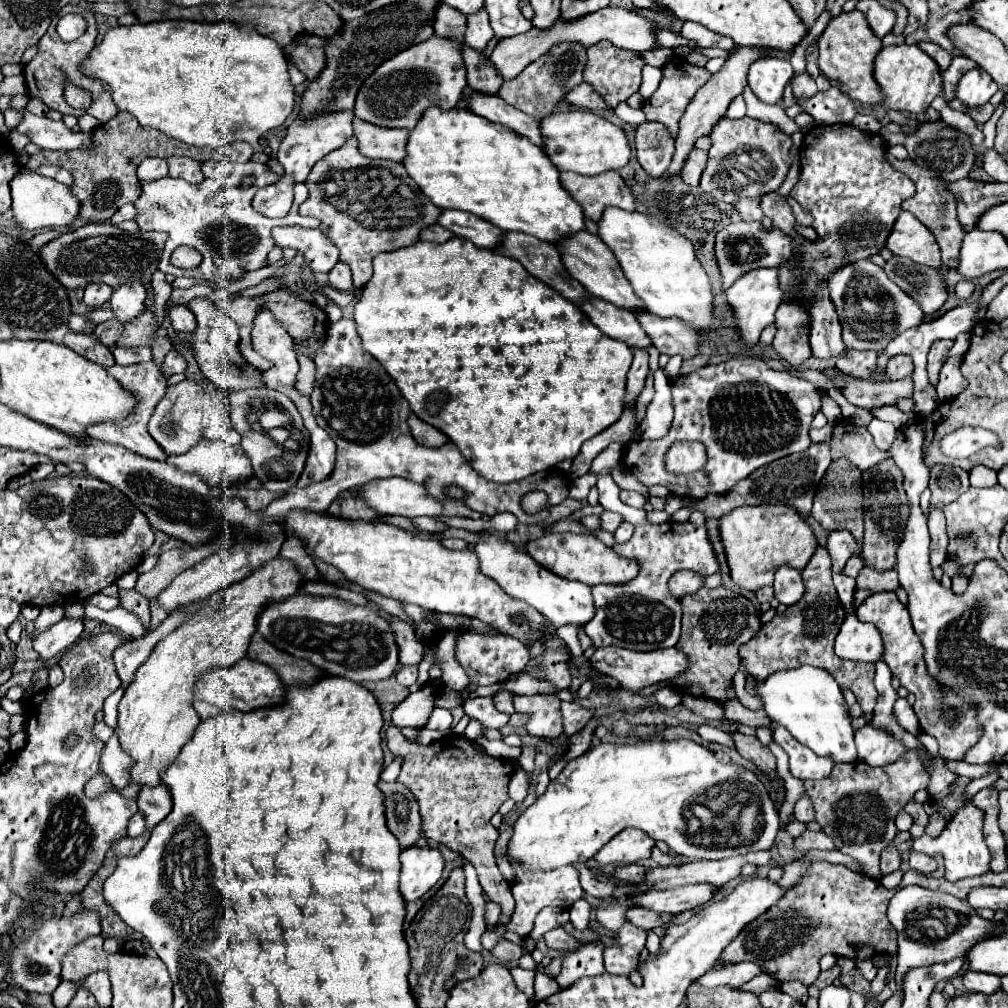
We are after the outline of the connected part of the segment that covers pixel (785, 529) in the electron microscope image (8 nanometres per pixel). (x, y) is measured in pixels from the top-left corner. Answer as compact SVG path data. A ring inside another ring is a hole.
M758 505L734 509L720 519L720 533L734 583L750 591L772 585L774 573L782 565L802 571L818 547L818 539L808 521L802 519L794 511L794 507L786 505Z

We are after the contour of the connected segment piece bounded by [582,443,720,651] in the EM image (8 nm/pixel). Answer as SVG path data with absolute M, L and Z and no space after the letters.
M612 443L592 461L592 473L598 473L596 487L600 491L598 497L600 505L608 511L621 514L624 521L634 525L634 535L626 543L614 545L614 551L618 551L624 557L636 559L640 563L640 573L634 581L624 585L592 587L596 615L582 629L594 641L594 647L614 645L632 651L654 651L654 649L674 647L680 639L682 611L680 611L680 599L676 599L668 589L668 579L680 569L712 575L720 569L720 565L714 555L712 543L708 539L708 529L704 525L696 527L692 523L676 523L676 521L652 525L646 521L642 509L628 507L620 501L618 497L620 489L610 475L610 471L620 463L620 457L622 457L622 445Z

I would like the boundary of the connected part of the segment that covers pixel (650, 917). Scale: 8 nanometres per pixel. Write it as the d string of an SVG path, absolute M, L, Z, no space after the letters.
M632 907L628 909L628 921L634 923L636 927L642 927L642 929L658 929L658 927L666 927L670 923L672 915L658 915L654 911L648 911L648 909L642 909L642 907Z

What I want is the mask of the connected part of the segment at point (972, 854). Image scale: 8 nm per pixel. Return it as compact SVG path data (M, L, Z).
M968 803L964 809L960 809L956 813L956 817L944 827L942 835L932 839L928 835L922 835L920 839L914 839L912 843L912 851L918 853L926 853L930 857L936 857L938 853L944 857L944 867L946 867L946 879L948 881L958 881L964 877L976 877L988 871L990 867L990 851L984 843L984 833L982 833L982 825L984 825L984 811L980 811L978 807L974 807L972 803Z

